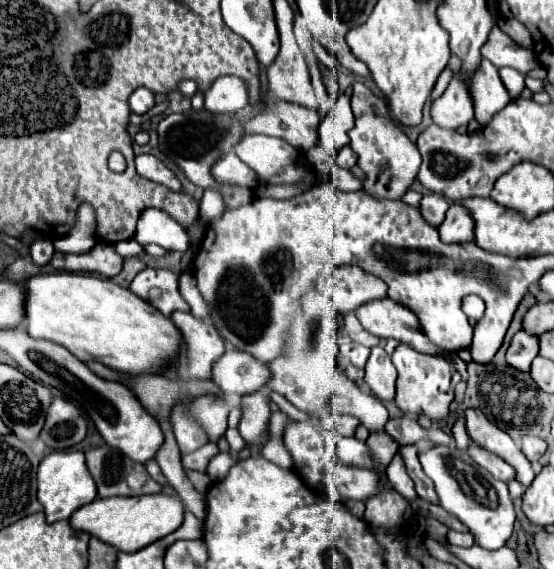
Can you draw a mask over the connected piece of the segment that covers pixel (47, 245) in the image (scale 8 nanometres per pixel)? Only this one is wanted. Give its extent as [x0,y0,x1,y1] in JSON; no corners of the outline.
[31,238,53,266]

